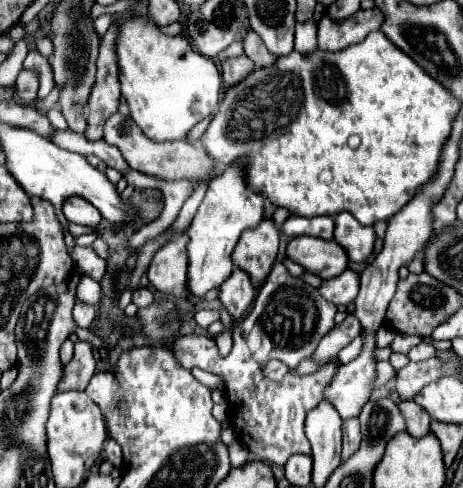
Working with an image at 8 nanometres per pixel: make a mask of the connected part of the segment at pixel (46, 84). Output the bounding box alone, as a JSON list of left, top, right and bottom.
[22,53,54,99]

